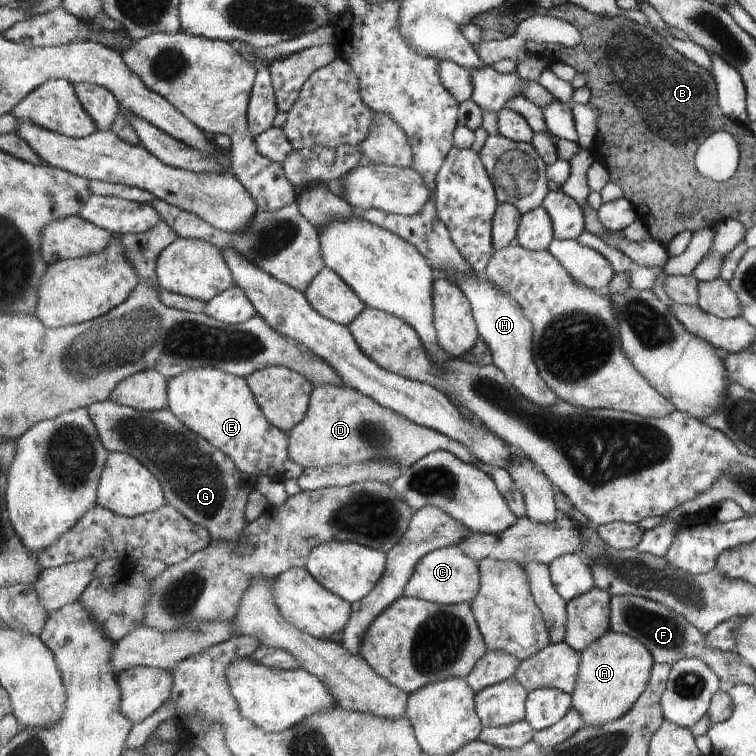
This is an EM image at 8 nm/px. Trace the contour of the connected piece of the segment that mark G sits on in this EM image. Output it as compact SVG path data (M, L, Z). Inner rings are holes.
M109 399L88 406L107 450L132 454L139 459L158 479L163 487L166 501L195 523L207 527L213 541L238 541L249 524L246 522L245 509L249 495L254 490L259 478L244 473L236 462L219 447L209 442L203 435L191 430L168 408L160 411L138 411Z

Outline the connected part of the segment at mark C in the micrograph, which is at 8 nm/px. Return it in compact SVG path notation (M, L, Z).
M459 545L441 547L427 553L418 562L415 572L407 583L403 597L417 597L440 605L472 603L481 588L478 562L471 558Z

